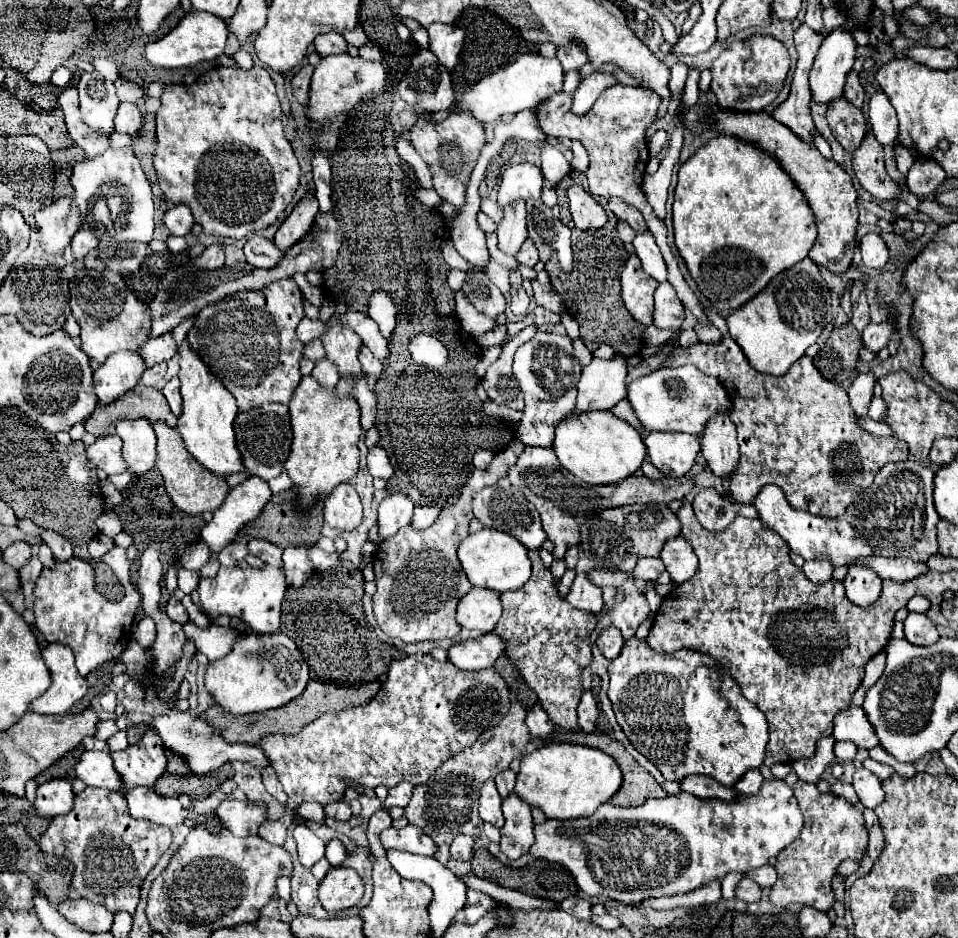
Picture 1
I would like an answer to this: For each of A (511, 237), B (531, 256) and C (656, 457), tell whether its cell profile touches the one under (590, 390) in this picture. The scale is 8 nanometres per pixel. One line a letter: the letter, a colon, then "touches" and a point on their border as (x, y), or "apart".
A: apart
B: apart
C: apart

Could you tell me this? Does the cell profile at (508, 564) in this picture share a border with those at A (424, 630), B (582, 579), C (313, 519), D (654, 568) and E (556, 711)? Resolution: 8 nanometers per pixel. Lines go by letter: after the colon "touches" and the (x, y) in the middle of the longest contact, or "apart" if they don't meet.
A: touches (461, 563)
B: apart
C: apart
D: apart
E: touches (528, 578)

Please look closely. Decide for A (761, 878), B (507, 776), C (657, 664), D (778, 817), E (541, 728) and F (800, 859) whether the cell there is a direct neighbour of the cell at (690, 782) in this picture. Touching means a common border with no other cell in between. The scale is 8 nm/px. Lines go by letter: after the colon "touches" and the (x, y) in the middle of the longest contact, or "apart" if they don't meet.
A: apart
B: apart
C: touches (707, 776)
D: touches (708, 797)
E: apart
F: apart

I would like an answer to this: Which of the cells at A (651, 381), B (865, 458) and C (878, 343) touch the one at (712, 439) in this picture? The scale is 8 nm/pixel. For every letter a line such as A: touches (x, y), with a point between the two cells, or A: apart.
A: touches (710, 418)
B: touches (737, 442)
C: apart

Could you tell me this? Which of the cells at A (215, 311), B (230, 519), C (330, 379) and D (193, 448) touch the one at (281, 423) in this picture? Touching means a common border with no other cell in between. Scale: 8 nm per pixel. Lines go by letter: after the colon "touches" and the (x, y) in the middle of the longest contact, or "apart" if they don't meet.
A: touches (262, 404)
B: touches (259, 476)
C: apart
D: touches (237, 445)

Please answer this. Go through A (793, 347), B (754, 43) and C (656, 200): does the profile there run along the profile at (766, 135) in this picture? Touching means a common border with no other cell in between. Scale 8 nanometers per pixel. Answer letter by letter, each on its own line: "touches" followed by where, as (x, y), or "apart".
A: touches (813, 260)
B: touches (738, 111)
C: touches (681, 123)

